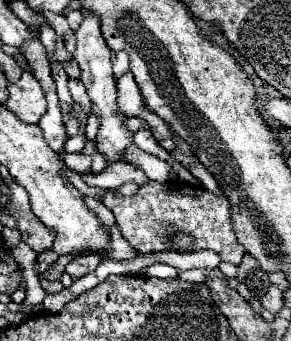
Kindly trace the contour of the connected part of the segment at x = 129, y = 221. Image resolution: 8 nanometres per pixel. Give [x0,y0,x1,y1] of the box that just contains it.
[99,181,245,265]

